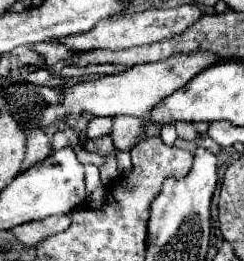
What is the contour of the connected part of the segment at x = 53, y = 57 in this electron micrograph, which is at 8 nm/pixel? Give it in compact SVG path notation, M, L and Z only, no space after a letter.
M38 43L38 45L34 45L34 49L46 59L48 65L54 65L60 59L68 59L68 57L72 57L76 53L76 51L70 51L68 47L56 45L56 43Z

